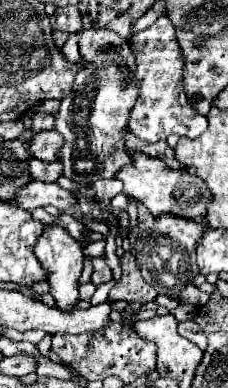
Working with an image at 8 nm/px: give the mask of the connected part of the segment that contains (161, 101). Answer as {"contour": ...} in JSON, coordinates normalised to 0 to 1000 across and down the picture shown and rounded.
{"contour":[[[693,44],[693,54],[605,80],[570,101],[570,121],[596,142],[605,162],[605,214],[614,214],[614,255],[596,260],[579,291],[561,338],[588,343],[614,358],[640,358],[658,369],[711,363],[737,348],[807,348],[807,353],[877,353],[895,332],[912,332],[912,312],[895,296],[860,291],[842,265],[825,265],[825,245],[807,245],[798,224],[798,183],[807,183],[807,152],[789,142],[789,116],[772,101],[772,80],[746,59],[746,49]]]}

